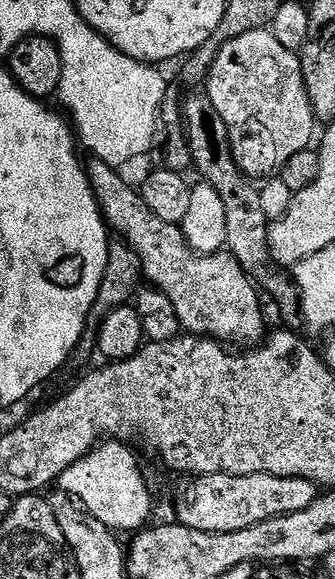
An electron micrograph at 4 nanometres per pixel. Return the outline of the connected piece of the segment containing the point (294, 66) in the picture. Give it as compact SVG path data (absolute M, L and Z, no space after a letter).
M270 28L237 35L219 48L207 75L205 96L229 127L231 154L237 167L252 179L274 178L297 151L312 148L316 140L317 122L305 91L299 53L281 47Z

